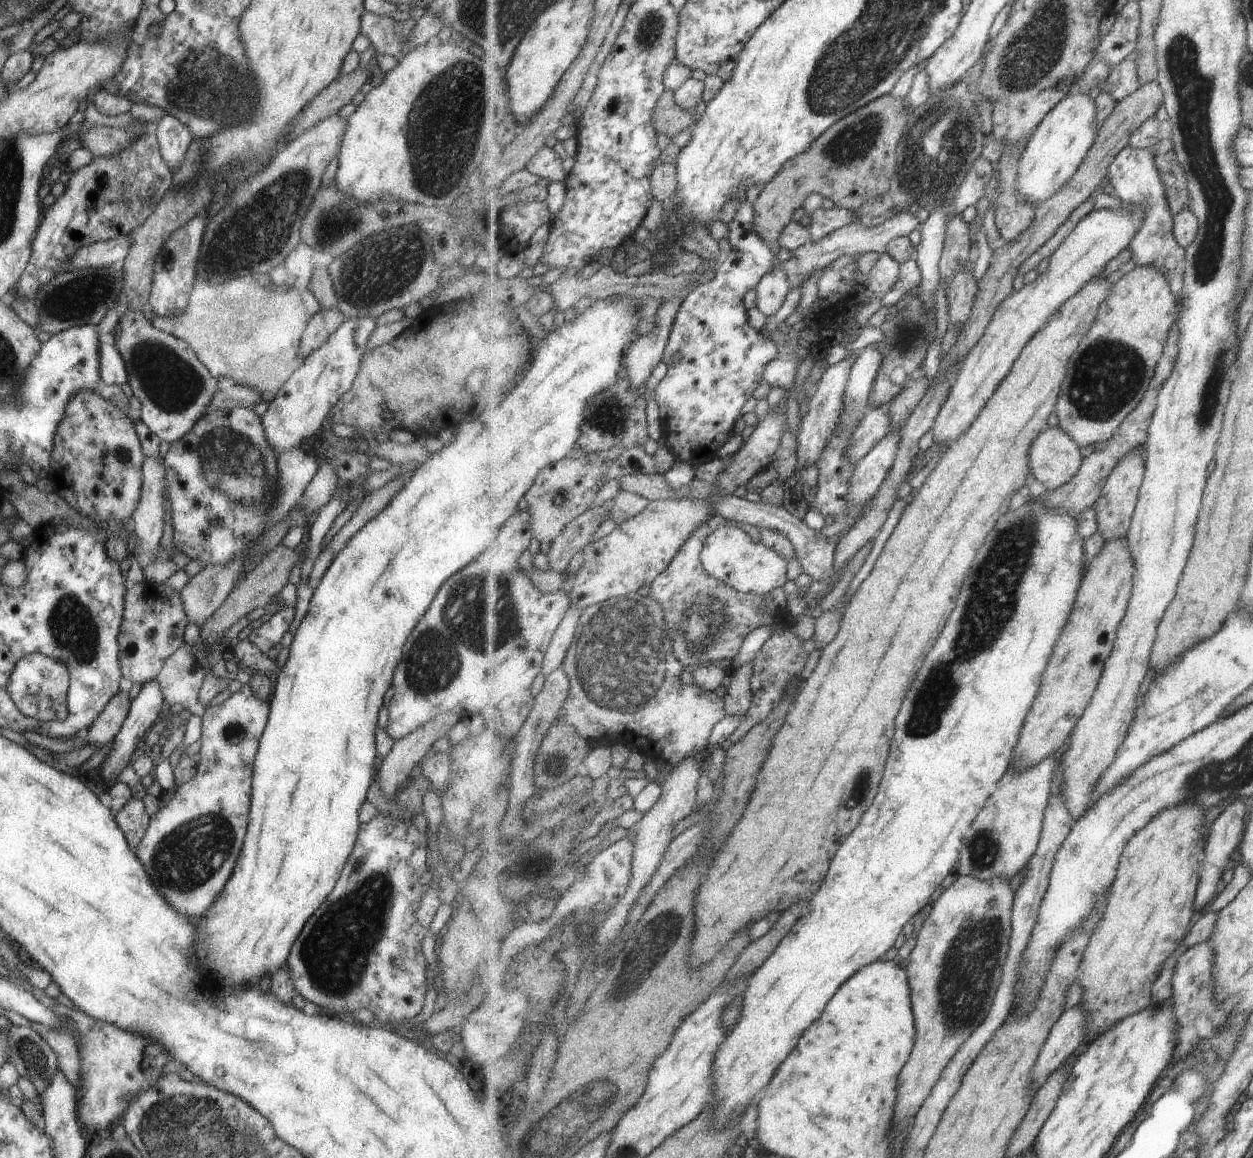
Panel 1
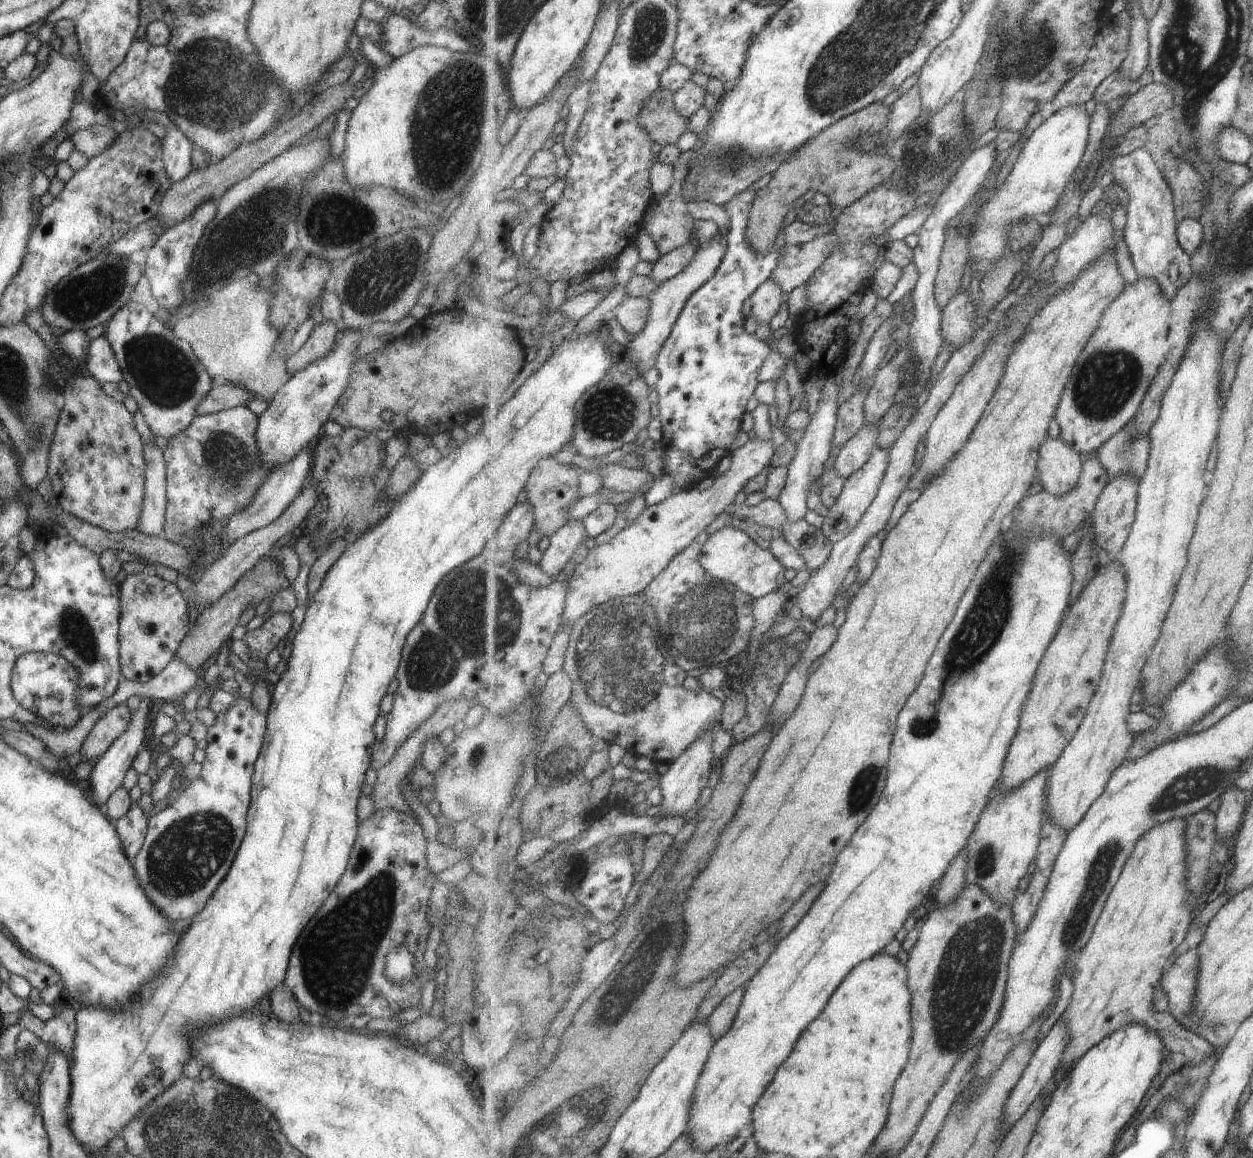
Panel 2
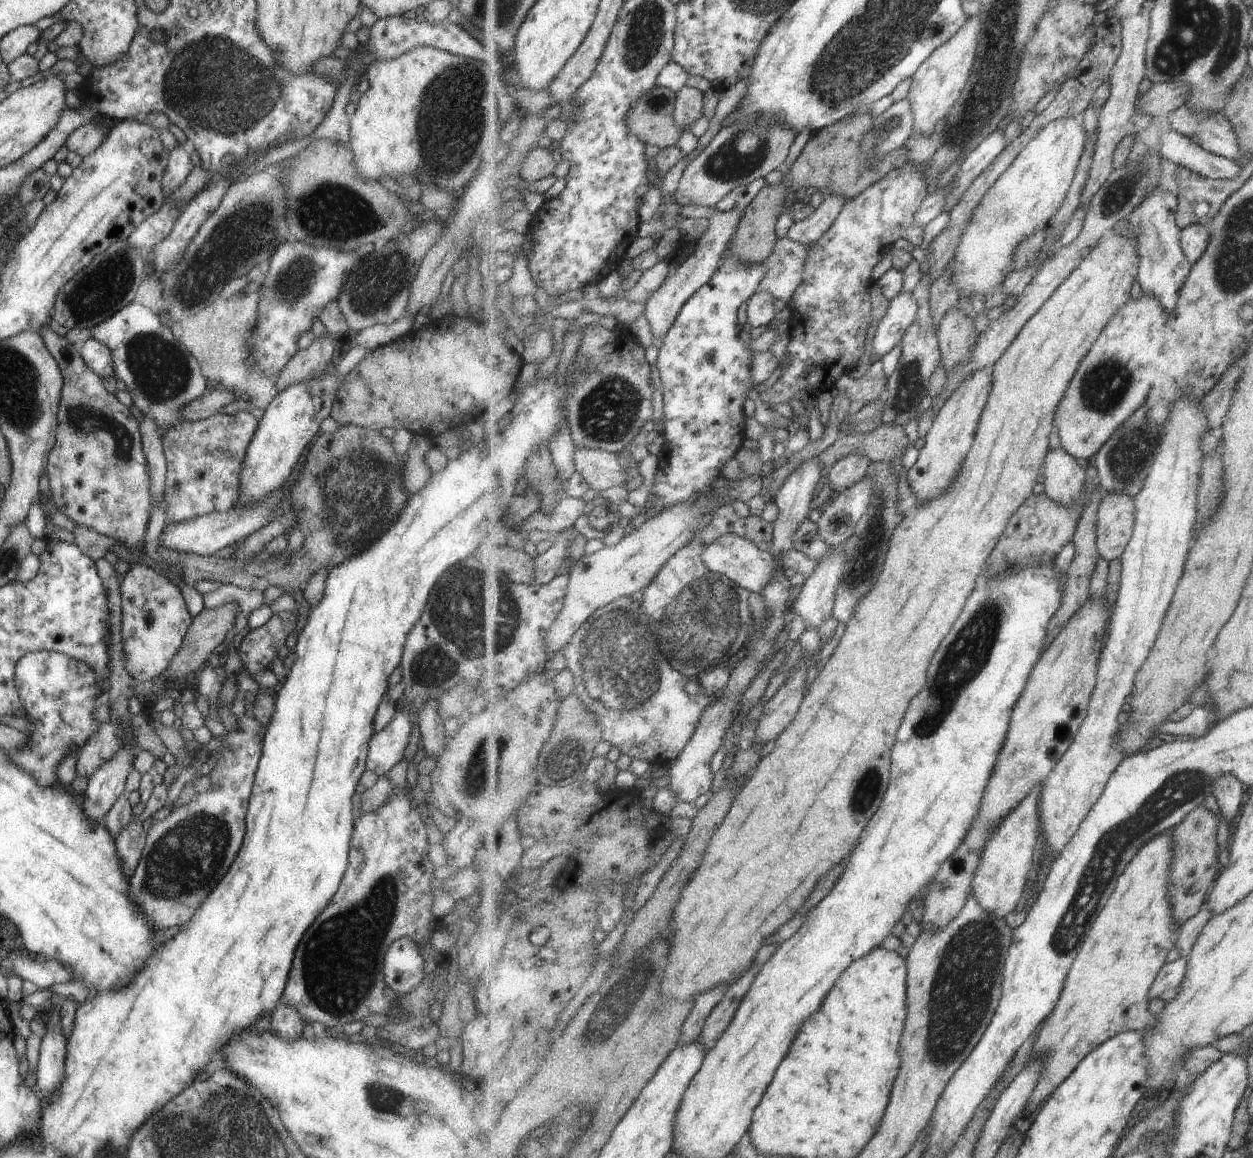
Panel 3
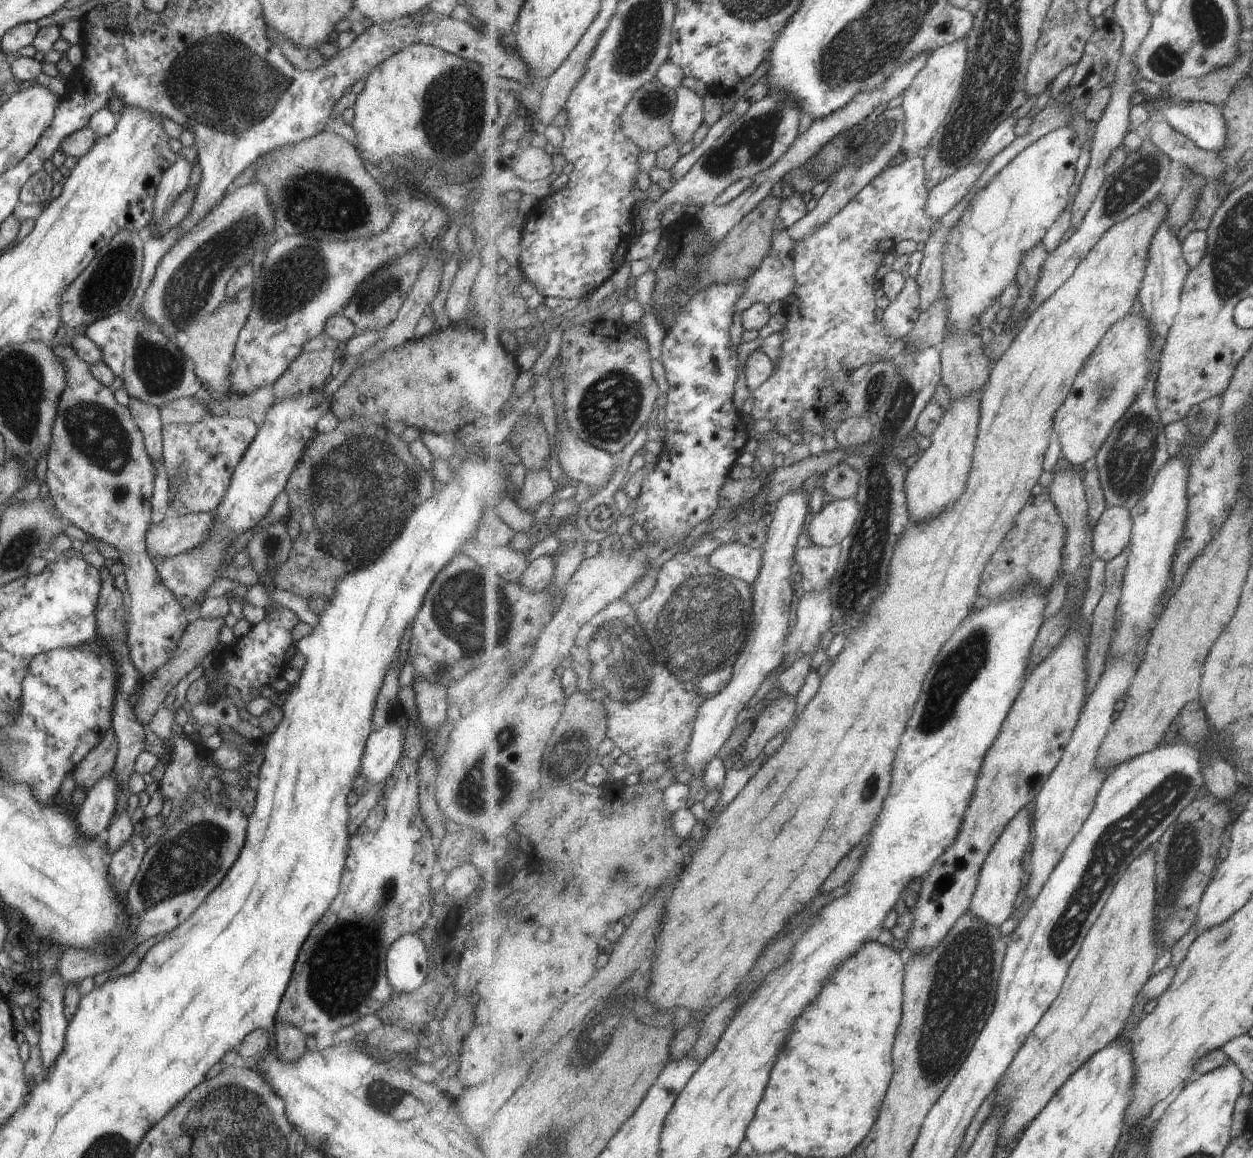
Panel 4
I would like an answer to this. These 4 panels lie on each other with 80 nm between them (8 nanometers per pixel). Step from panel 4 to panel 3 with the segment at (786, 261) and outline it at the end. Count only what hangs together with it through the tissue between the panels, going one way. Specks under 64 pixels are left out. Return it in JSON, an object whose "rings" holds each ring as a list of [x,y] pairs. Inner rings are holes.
{"rings":[[[788,236],[778,239],[772,255],[766,260],[766,273],[758,286],[758,292],[772,294],[785,304],[792,302],[803,280],[803,267],[809,251],[810,246]]]}

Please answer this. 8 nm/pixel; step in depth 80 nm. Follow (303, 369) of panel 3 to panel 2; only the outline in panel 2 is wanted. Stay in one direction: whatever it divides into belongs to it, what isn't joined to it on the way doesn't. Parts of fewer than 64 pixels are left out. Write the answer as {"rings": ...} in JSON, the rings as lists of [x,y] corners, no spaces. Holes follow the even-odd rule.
{"rings":[[[322,318],[321,322],[314,324],[309,337],[300,349],[287,358],[286,370],[292,375],[326,355],[334,346],[340,331],[341,329],[337,328],[334,322]]]}

